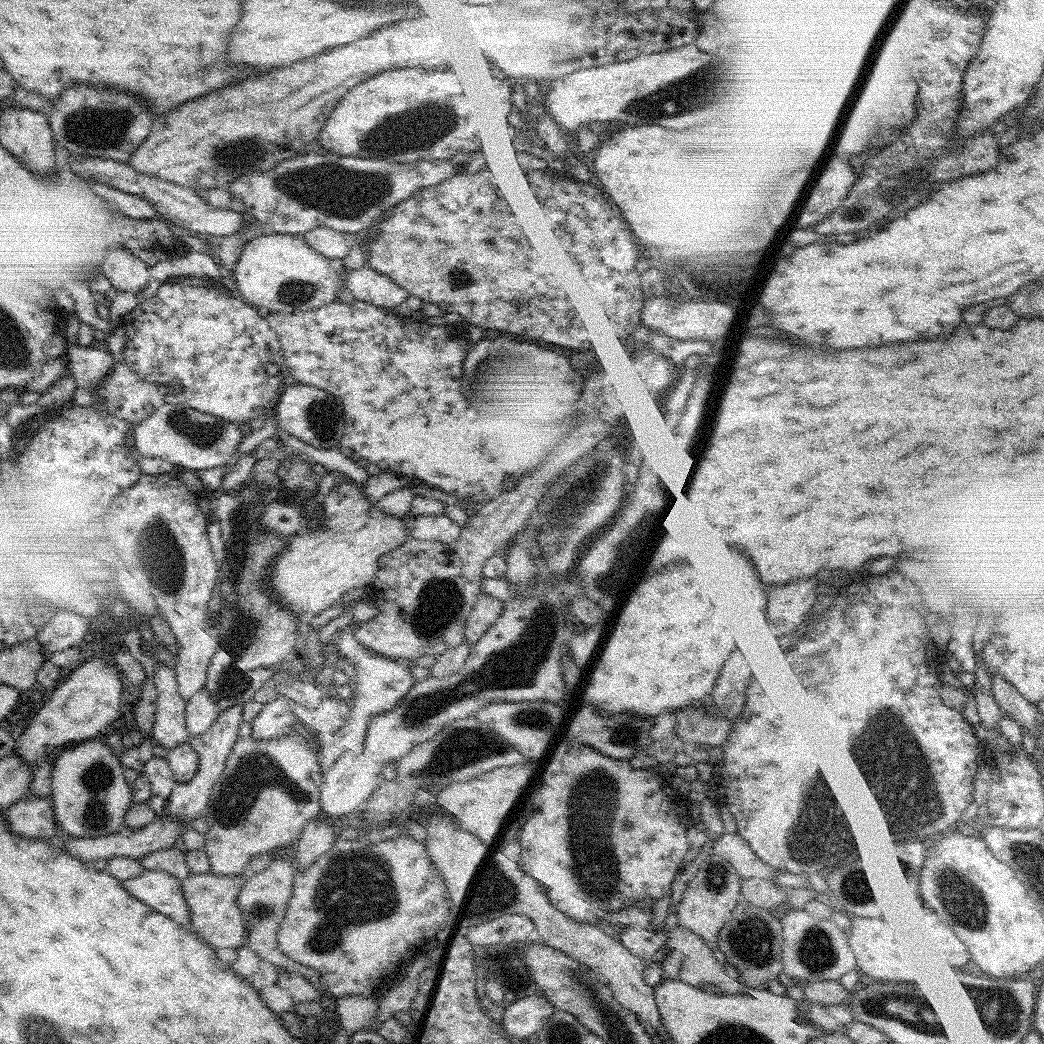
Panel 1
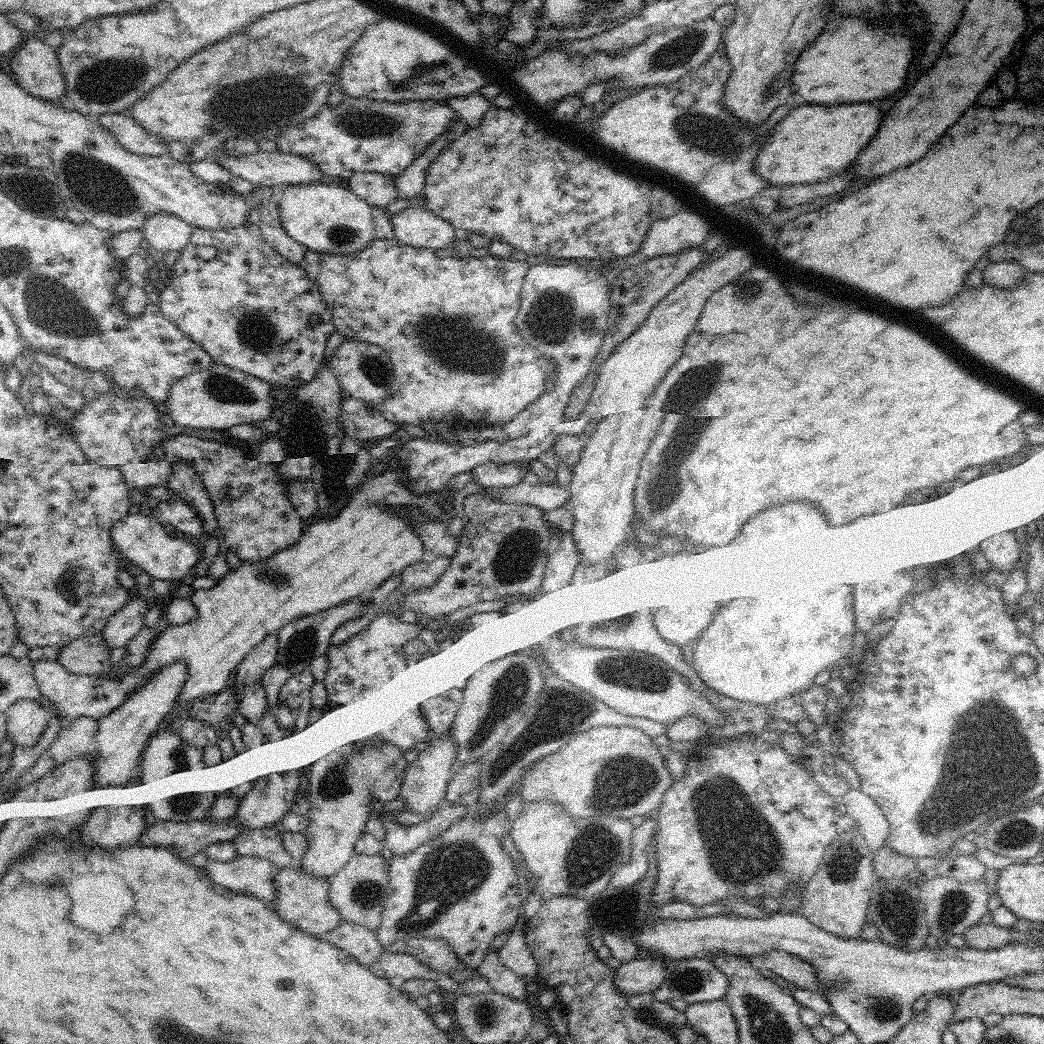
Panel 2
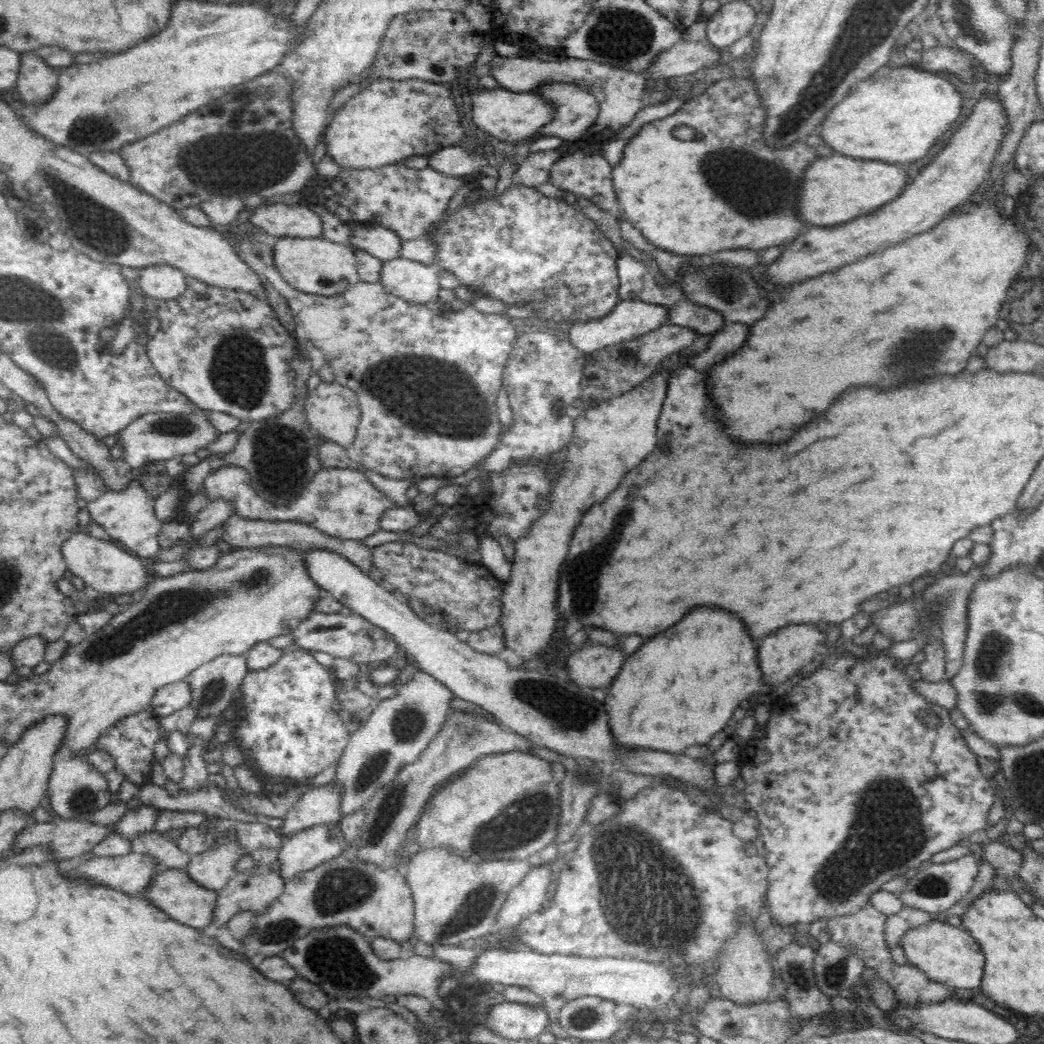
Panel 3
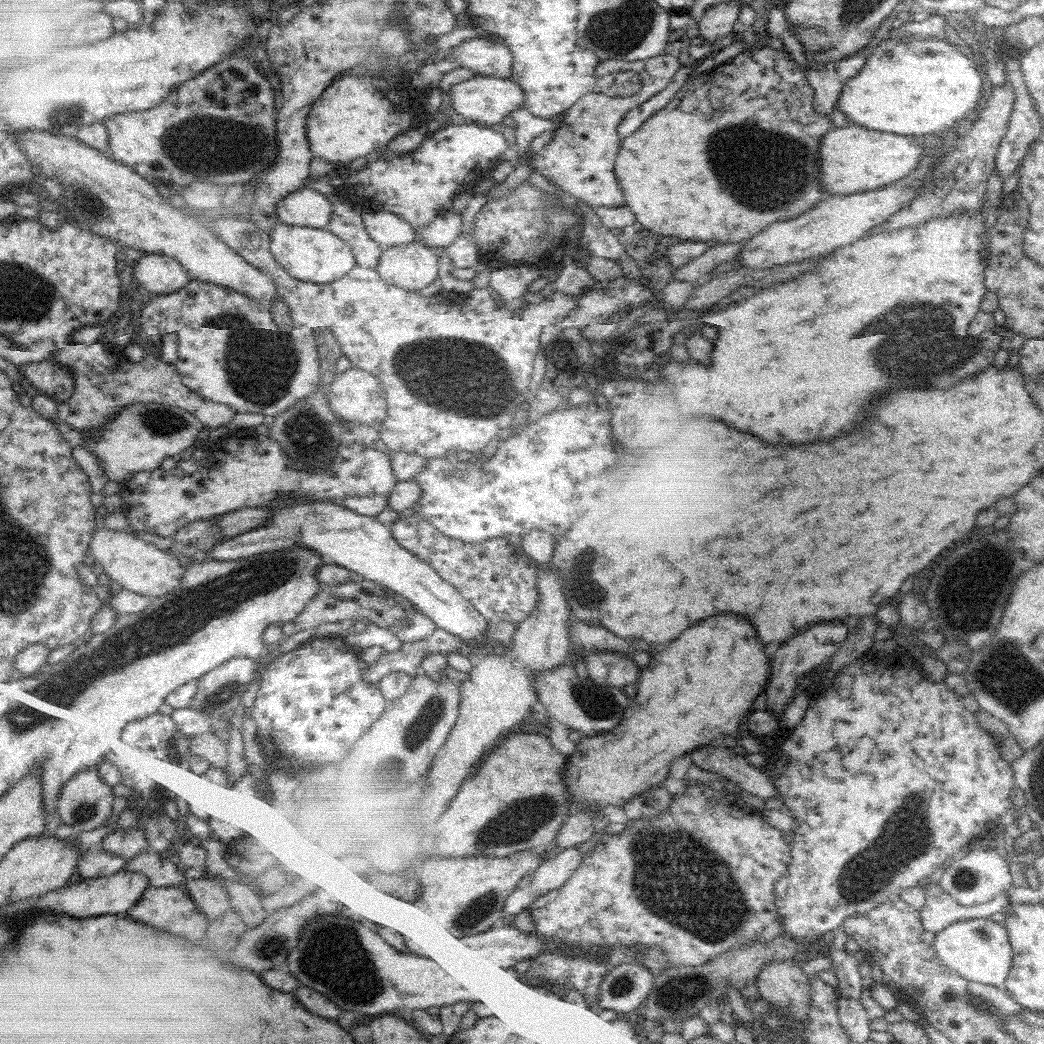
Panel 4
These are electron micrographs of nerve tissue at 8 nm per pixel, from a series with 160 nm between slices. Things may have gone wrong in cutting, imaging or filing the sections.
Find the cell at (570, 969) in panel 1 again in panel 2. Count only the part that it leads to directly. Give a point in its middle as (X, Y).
(772, 1034)

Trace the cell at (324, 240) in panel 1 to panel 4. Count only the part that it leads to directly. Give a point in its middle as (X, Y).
(383, 227)

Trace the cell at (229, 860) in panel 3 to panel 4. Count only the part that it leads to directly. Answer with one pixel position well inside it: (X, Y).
(209, 893)

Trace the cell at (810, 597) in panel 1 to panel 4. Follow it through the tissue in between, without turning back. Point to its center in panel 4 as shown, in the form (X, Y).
(812, 648)

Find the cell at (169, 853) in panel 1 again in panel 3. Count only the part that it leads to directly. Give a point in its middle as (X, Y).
(167, 853)

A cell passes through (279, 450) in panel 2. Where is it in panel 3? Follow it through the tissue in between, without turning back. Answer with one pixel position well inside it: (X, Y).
(211, 517)

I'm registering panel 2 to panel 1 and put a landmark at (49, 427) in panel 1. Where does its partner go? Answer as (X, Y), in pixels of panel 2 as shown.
(99, 387)

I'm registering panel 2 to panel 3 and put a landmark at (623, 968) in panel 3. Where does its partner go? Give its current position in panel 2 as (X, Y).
(728, 923)

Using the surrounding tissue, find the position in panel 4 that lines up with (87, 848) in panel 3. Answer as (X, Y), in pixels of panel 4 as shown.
(96, 861)

